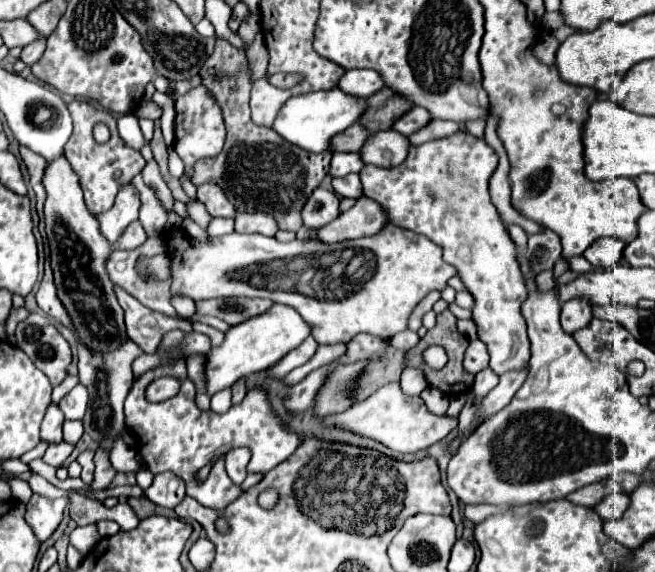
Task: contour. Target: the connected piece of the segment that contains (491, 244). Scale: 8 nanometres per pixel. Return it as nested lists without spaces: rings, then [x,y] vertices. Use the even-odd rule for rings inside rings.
[[[458,130],[452,136],[410,146],[402,166],[364,166],[360,180],[364,196],[382,206],[390,224],[424,234],[444,248],[444,260],[456,268],[464,288],[474,296],[472,320],[488,348],[488,366],[502,376],[528,366],[530,340],[520,308],[528,290],[516,246],[488,194],[488,180],[496,166],[498,156],[484,140]]]

